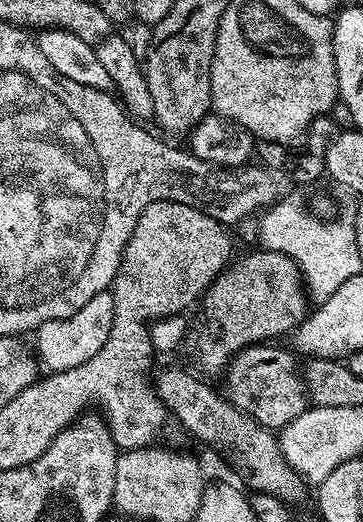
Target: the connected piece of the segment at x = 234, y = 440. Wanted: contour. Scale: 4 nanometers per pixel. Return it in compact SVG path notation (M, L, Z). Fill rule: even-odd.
M163 368L158 372L159 369L153 376L155 392L166 406L168 413L174 419L176 416L197 439L204 440L215 448L224 448L231 455L232 462L241 471L247 472L243 476L242 483L251 492L273 494L288 502L306 498L309 485L303 477L295 473L289 462L285 462L281 454L279 437L272 429L260 426L252 416L233 406L226 395L219 393L218 396L206 384L208 381L200 378L194 371L191 373L183 368Z

